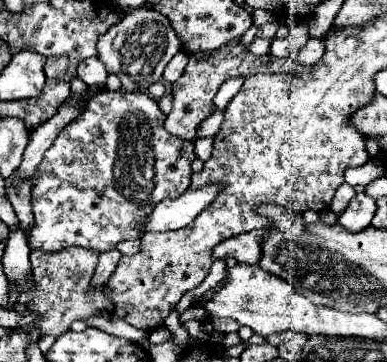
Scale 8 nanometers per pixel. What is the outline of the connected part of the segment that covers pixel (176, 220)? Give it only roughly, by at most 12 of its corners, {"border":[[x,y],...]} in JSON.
{"border":[[223,185],[189,189],[161,201],[145,231],[183,229]]}

